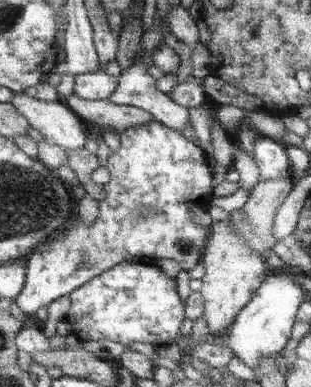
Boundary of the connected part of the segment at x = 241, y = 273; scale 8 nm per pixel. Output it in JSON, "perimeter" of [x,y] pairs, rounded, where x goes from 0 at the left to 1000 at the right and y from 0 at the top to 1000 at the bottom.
{"perimeter":[[[682,532],[669,550],[682,566],[682,602],[669,612],[669,633],[653,643],[646,669],[656,690],[656,742],[643,755],[659,773],[659,814],[650,824],[662,829],[675,866],[704,873],[723,863],[730,845],[752,835],[772,804],[810,778],[817,760],[878,700],[842,672],[836,654],[797,638],[765,607],[768,592],[740,548],[720,545],[714,535]]]}

